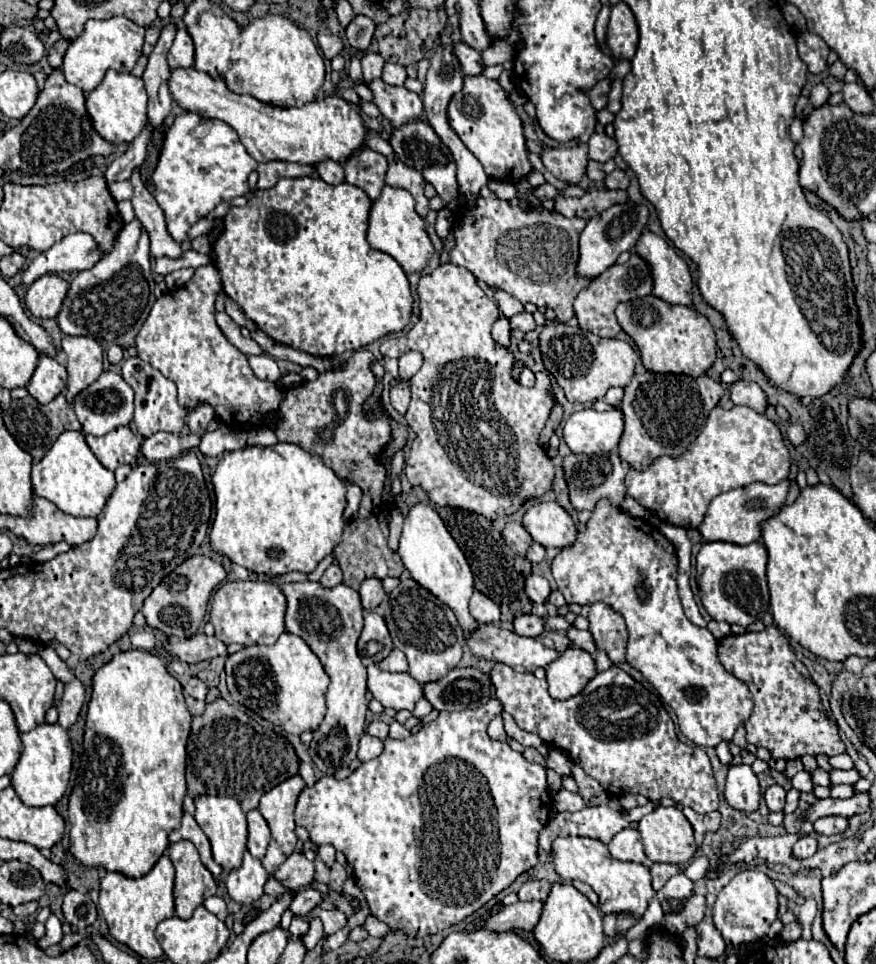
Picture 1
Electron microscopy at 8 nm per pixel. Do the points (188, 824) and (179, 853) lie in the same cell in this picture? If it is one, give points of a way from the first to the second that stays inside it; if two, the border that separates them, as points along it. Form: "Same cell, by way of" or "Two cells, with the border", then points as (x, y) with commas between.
Two cells, with the border (170, 843), (177, 843), (181, 840), (192, 842), (199, 851), (203, 866), (220, 883)

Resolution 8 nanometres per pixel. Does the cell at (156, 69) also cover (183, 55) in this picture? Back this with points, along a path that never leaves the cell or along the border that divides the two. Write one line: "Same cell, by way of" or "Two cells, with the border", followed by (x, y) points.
Two cells, with the border (171, 71), (168, 65), (167, 58), (169, 50), (171, 49), (171, 46), (173, 45), (176, 36), (176, 30)

